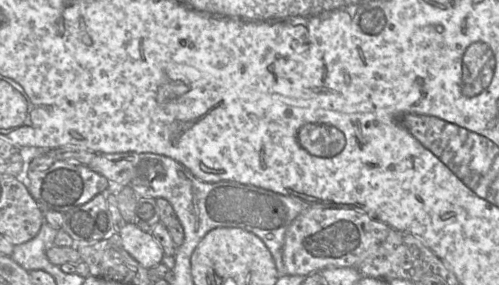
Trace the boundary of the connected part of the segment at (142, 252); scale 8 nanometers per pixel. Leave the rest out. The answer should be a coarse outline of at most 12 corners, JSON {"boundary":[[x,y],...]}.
{"boundary":[[133,223],[118,232],[125,250],[144,268],[164,252],[151,233]]}

